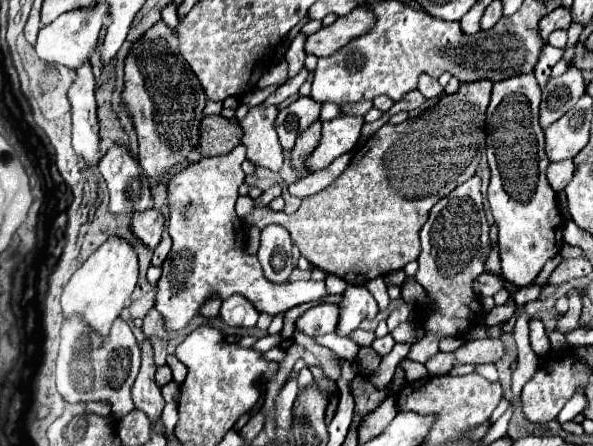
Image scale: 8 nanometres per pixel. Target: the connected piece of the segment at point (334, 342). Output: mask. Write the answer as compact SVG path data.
M334 333L320 335L320 337L314 337L314 339L316 339L316 343L320 343L324 347L332 349L334 353L338 353L340 359L348 359L348 361L354 361L356 353L360 349L352 339L348 339L348 337L336 337Z

